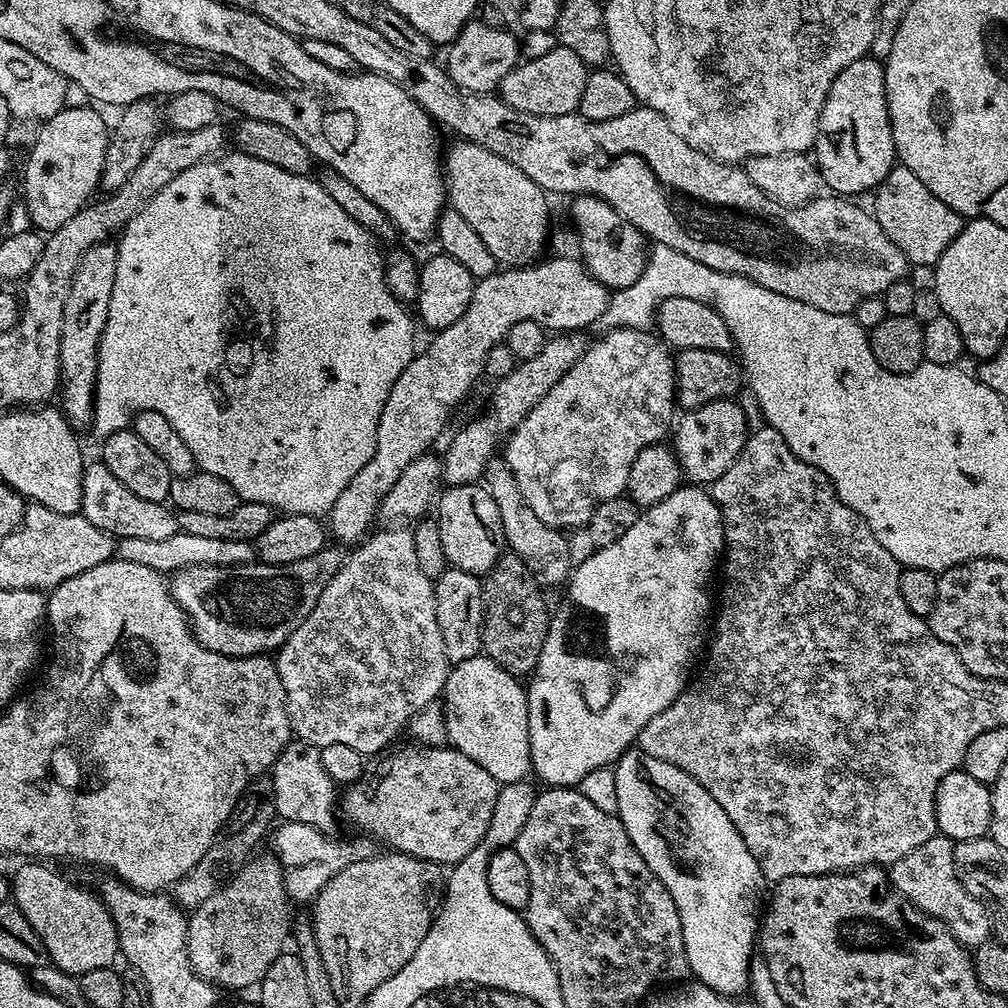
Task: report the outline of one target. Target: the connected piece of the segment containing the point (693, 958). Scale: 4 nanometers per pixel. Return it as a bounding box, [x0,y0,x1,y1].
[614,746,766,997]

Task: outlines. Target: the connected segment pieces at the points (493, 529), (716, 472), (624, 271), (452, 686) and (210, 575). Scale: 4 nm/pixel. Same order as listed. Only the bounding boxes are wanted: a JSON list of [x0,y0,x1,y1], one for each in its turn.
[[435,482,506,577],[670,399,750,486],[571,196,646,290],[442,654,532,784],[170,546,345,656]]

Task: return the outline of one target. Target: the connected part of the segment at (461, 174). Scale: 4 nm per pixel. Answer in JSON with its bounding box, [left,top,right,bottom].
[442,140,550,267]

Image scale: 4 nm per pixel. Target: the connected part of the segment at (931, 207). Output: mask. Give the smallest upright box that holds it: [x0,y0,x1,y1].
[870,166,962,265]

